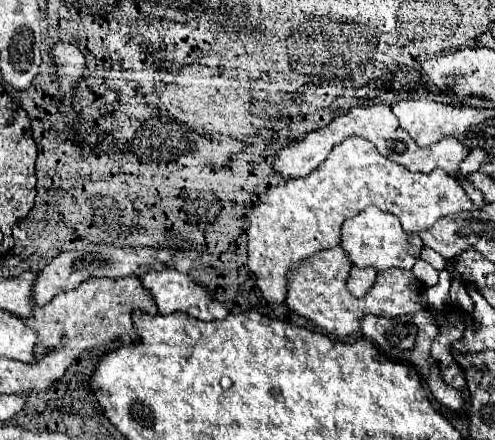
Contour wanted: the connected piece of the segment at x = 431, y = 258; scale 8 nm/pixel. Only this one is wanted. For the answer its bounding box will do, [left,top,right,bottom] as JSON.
[420,248,446,270]

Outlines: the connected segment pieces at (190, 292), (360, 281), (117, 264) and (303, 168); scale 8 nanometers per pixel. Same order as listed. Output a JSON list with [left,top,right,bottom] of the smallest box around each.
[[142,268,214,322],[346,268,378,298],[32,244,164,306],[272,104,468,182]]

